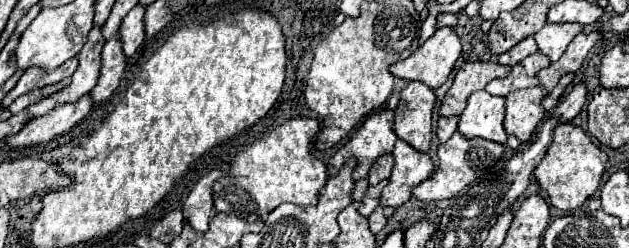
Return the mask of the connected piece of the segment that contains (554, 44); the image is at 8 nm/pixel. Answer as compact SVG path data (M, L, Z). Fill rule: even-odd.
M574 22L572 24L546 24L540 32L534 34L534 40L538 44L540 54L546 54L552 62L556 62L564 54L568 42L576 34L580 34L582 28L584 26L574 24Z

